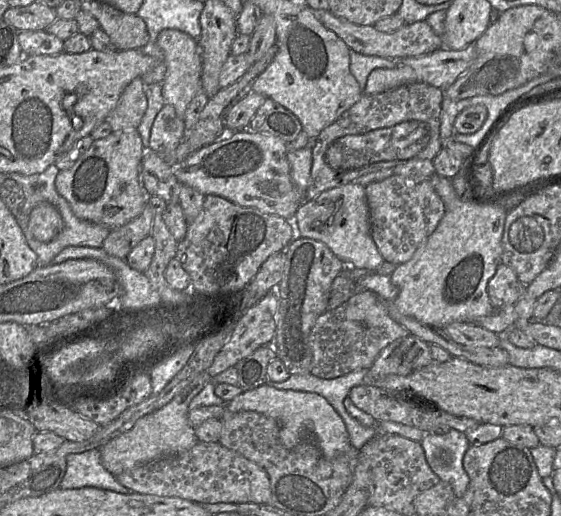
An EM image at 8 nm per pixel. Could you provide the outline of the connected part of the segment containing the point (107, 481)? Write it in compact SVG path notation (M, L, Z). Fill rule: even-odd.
M99 448L69 454L66 462L66 472L60 485L62 489L97 487L122 494L133 493L102 465Z

